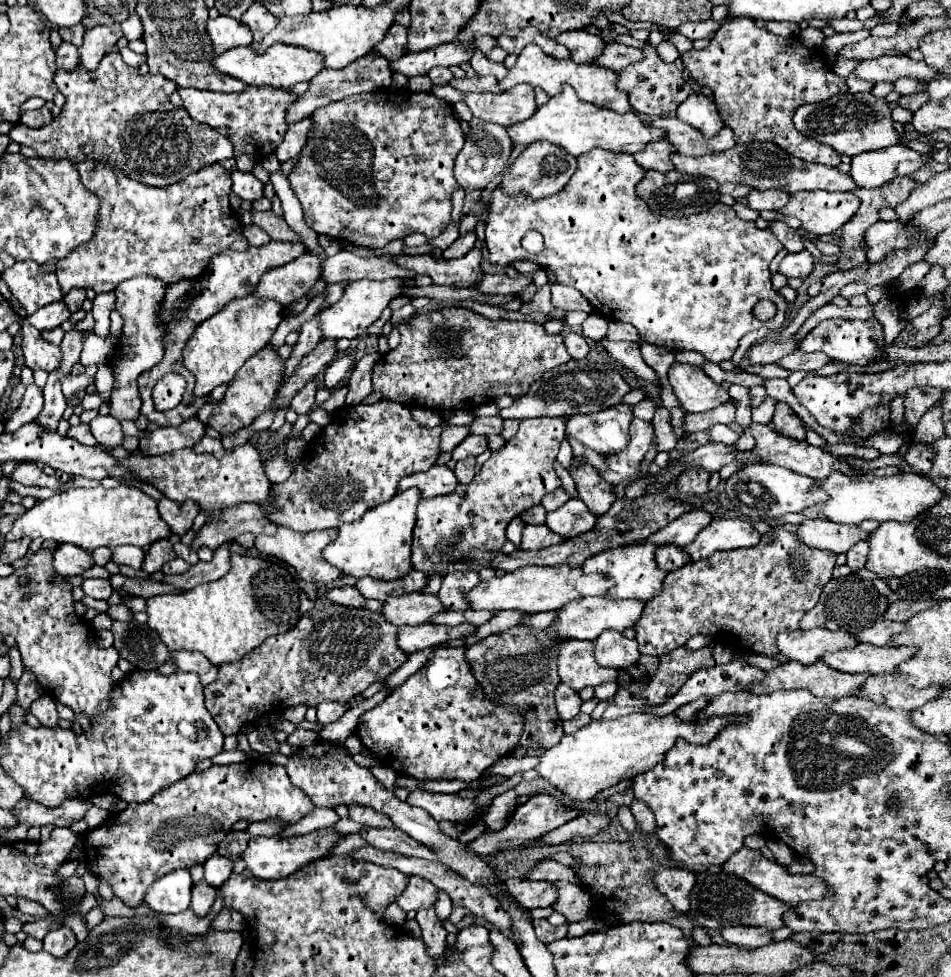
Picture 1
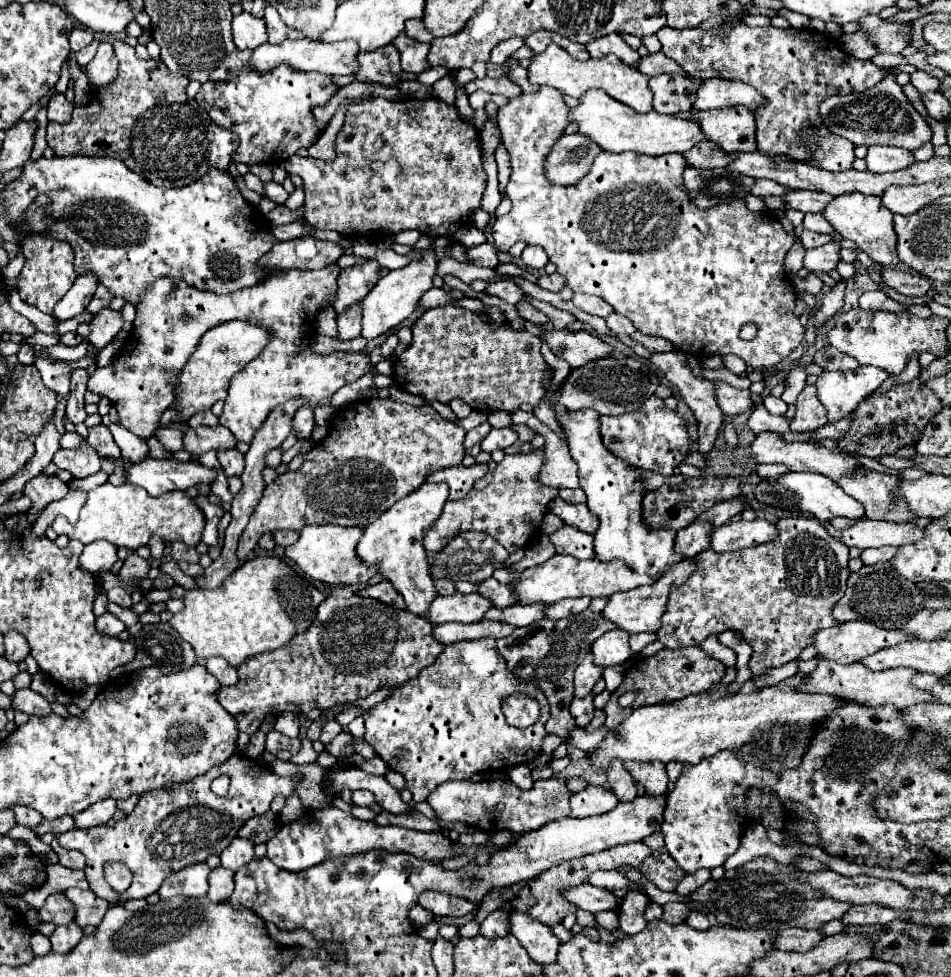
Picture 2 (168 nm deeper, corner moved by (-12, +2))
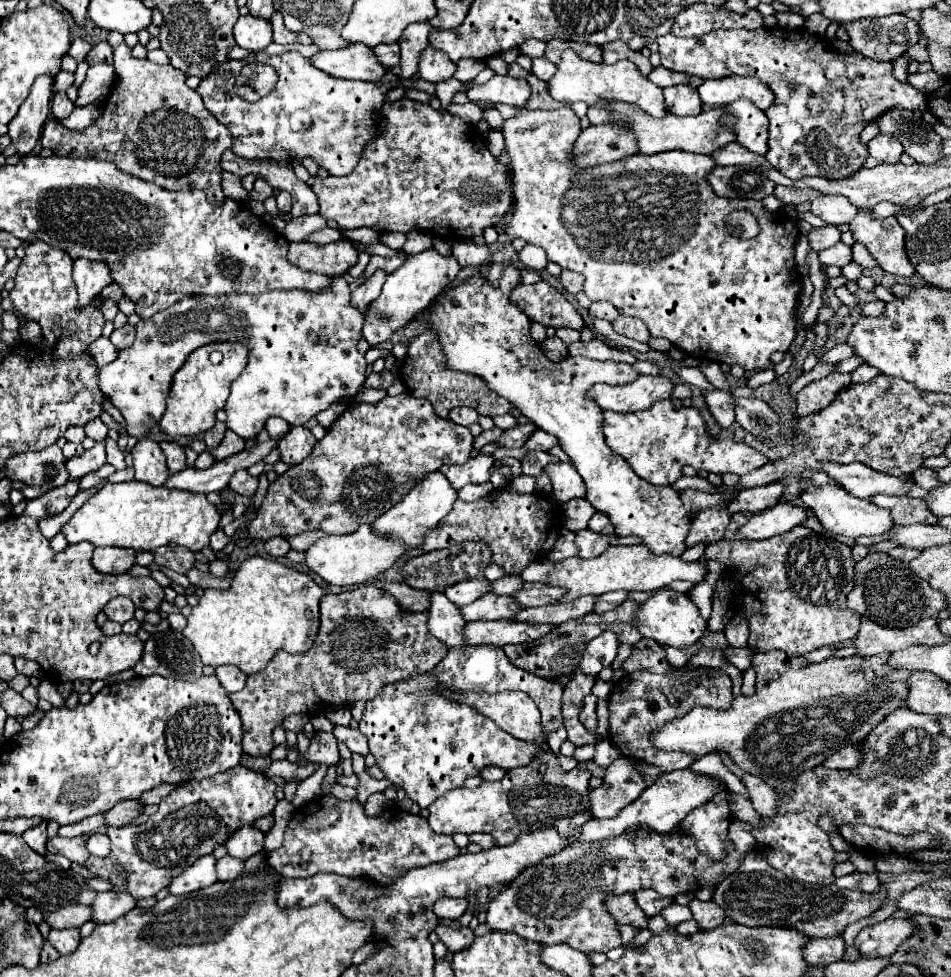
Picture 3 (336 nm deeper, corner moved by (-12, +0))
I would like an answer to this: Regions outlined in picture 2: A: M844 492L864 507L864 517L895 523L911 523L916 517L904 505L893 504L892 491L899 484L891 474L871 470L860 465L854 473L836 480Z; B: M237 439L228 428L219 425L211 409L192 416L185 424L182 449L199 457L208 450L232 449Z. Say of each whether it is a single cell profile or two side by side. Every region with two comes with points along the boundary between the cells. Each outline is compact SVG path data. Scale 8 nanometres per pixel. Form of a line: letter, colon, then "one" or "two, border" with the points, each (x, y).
A: one
B: two, border (218, 425), (201, 425), (185, 426)

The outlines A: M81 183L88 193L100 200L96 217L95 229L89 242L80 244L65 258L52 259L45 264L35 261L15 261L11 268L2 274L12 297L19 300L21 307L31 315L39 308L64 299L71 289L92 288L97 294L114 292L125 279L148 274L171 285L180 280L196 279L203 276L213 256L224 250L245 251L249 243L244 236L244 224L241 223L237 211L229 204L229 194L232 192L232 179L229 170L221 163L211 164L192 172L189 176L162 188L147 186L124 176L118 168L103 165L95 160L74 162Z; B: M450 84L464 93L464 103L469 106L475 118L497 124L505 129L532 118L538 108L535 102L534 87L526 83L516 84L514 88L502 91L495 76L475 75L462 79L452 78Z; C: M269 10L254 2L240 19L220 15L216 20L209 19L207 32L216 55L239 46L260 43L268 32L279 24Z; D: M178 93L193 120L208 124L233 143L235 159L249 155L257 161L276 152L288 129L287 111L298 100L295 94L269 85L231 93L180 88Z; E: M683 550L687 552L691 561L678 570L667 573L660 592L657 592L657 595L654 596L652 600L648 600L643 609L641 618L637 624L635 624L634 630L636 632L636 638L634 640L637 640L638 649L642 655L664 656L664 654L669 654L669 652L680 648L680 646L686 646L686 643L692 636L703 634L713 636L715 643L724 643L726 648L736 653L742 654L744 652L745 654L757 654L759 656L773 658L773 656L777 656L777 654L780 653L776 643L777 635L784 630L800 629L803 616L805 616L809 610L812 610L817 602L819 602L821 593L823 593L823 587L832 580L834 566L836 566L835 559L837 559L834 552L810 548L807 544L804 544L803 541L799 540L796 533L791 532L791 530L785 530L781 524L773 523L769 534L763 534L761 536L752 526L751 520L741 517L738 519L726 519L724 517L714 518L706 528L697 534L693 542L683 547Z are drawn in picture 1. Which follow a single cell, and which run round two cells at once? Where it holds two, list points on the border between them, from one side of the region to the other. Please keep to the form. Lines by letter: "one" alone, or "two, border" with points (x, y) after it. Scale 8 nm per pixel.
A: two, border (56, 260), (56, 280), (63, 294)
B: two, border (502, 91), (498, 93), (477, 91), (464, 93)
C: two, border (240, 18), (252, 33), (254, 42)
D: one
E: two, border (761, 536), (754, 545), (749, 547), (717, 550), (706, 557), (691, 561)

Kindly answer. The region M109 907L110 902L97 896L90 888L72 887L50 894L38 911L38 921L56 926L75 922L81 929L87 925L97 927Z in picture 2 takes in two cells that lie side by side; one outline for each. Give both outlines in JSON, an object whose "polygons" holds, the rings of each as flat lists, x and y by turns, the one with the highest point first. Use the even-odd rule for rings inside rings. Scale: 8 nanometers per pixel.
{"polygons":[[[72,887,64,889,62,893,73,903,75,917,72,922,78,924,81,929,84,929,87,925,97,927,110,907,110,902,97,896,90,888]],[[62,892,50,894,38,911,38,921,56,926,70,924,75,917,73,903]]]}

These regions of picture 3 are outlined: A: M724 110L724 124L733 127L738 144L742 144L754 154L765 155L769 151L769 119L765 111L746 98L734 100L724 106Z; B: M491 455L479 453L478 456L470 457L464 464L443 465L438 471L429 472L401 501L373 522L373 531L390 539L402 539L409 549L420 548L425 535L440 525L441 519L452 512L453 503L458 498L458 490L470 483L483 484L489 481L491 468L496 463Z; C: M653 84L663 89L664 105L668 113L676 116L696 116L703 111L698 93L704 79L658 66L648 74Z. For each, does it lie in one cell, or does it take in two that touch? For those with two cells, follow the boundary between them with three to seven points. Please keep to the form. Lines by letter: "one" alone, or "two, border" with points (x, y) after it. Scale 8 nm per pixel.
A: one
B: two, border (438, 471), (442, 473), (457, 491)
C: two, border (663, 89), (669, 85), (677, 84), (691, 85), (697, 89)

